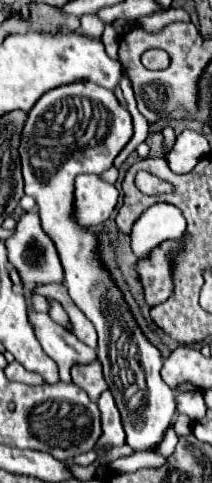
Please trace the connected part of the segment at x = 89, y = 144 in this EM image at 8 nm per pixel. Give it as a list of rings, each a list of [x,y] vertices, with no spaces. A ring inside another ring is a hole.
[[[80,81],[80,83],[70,83],[70,85],[62,85],[62,87],[56,87],[56,89],[52,89],[52,91],[48,91],[44,97],[40,97],[38,99],[38,103],[30,109],[30,113],[28,113],[28,119],[26,119],[26,125],[24,125],[24,131],[22,131],[22,143],[20,143],[20,157],[22,157],[22,175],[24,175],[24,191],[26,191],[26,195],[32,195],[34,197],[34,201],[36,201],[36,205],[38,205],[38,213],[40,213],[40,221],[42,221],[42,229],[44,229],[44,233],[54,241],[54,245],[56,245],[56,249],[58,249],[58,253],[60,253],[60,261],[62,261],[62,267],[64,267],[64,285],[68,287],[68,293],[70,293],[70,297],[74,299],[74,303],[82,309],[82,313],[94,323],[94,327],[96,327],[96,331],[98,331],[98,361],[102,363],[102,367],[104,367],[104,377],[106,377],[106,381],[108,381],[108,387],[110,387],[110,391],[112,391],[112,395],[114,395],[114,401],[116,401],[116,405],[118,405],[118,409],[120,409],[120,415],[122,415],[122,423],[124,423],[124,431],[126,431],[126,443],[130,445],[130,447],[134,447],[134,451],[152,451],[160,441],[162,441],[162,437],[164,437],[164,433],[166,433],[166,429],[170,427],[170,423],[174,421],[174,415],[176,415],[176,403],[174,403],[174,397],[176,397],[176,393],[162,381],[162,377],[160,377],[160,369],[162,369],[162,353],[144,337],[144,333],[142,333],[142,329],[140,329],[140,325],[136,323],[136,319],[134,319],[134,315],[132,315],[132,311],[130,311],[130,307],[128,307],[128,303],[126,303],[126,299],[124,299],[124,295],[122,295],[122,291],[120,291],[120,287],[116,285],[116,281],[112,279],[112,275],[108,273],[108,269],[104,267],[104,263],[98,259],[98,237],[88,229],[88,227],[80,227],[80,223],[76,223],[76,219],[74,219],[74,215],[72,215],[72,199],[74,199],[74,177],[76,175],[80,175],[80,173],[104,173],[106,169],[110,169],[112,167],[112,163],[114,163],[114,159],[116,159],[116,155],[126,147],[126,143],[132,139],[132,117],[130,117],[130,113],[128,113],[128,109],[124,109],[120,103],[118,103],[118,99],[114,97],[114,93],[110,91],[110,89],[104,89],[104,87],[100,87],[100,85],[96,85],[96,83],[88,83],[88,81]],[[38,127],[44,127],[46,131],[48,129],[52,129],[52,127],[56,127],[56,129],[52,129],[54,133],[42,133]],[[132,395],[142,395],[142,397],[138,397],[138,399],[142,399],[144,403],[140,405],[140,403],[136,403],[134,401],[134,397]]]

